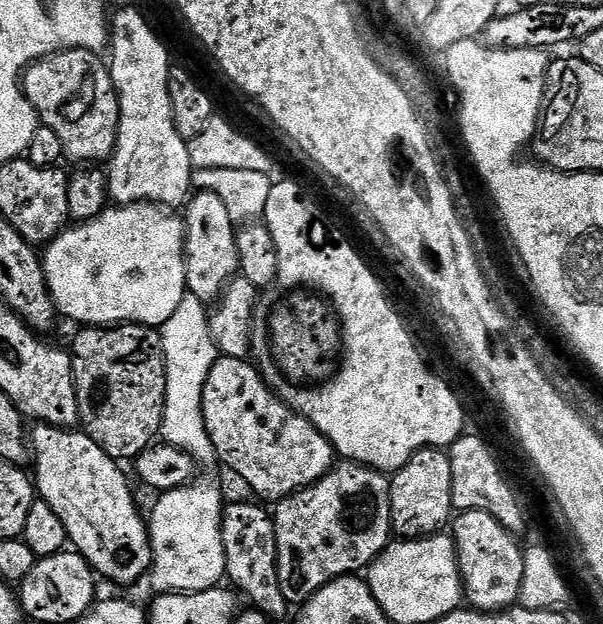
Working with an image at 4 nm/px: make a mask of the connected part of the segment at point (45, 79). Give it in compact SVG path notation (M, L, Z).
M70 47L31 63L22 76L24 95L36 110L37 120L43 126L54 129L54 133L58 133L58 138L62 140L64 159L73 159L76 165L103 164L111 160L116 151L120 106L109 64L105 60L103 63L100 58L97 52L87 51L85 47Z

